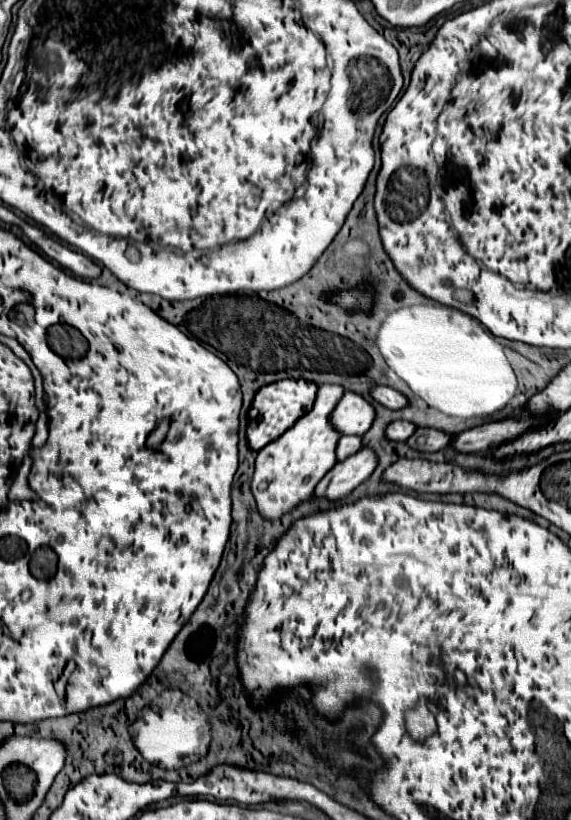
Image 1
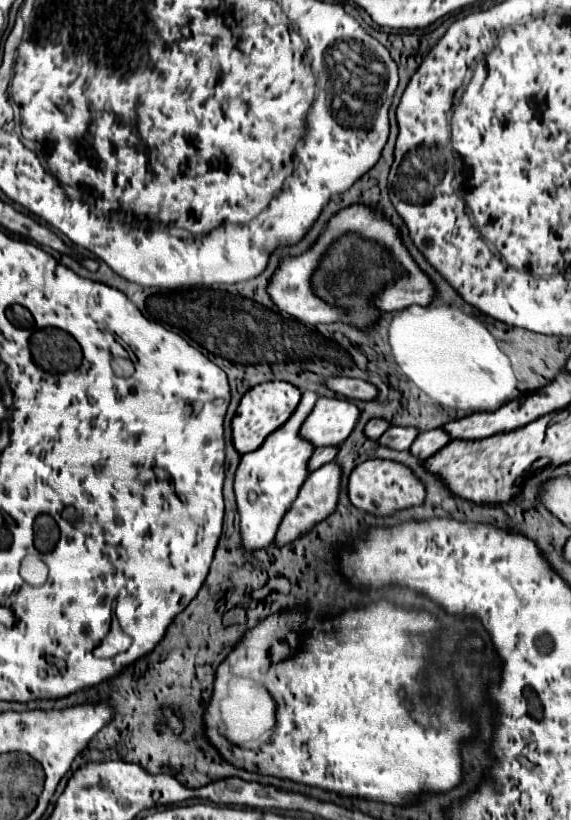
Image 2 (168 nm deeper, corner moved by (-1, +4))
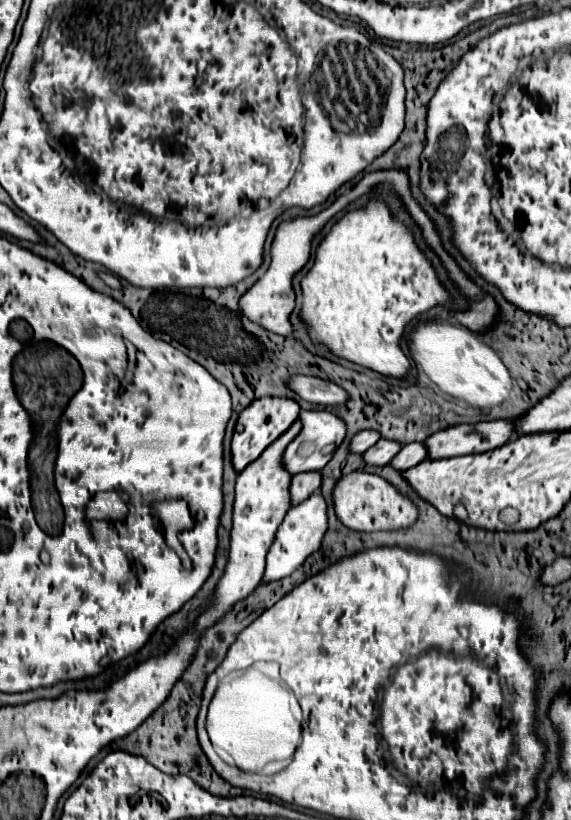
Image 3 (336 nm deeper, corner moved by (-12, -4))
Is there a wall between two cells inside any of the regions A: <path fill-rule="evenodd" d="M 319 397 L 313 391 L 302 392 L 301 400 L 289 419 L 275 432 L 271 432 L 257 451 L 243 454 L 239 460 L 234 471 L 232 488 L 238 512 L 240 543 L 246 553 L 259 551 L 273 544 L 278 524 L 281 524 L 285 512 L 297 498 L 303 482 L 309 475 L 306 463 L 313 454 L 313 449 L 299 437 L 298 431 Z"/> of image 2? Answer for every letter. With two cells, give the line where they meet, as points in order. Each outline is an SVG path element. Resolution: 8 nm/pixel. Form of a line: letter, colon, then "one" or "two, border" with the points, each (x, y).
A: one

